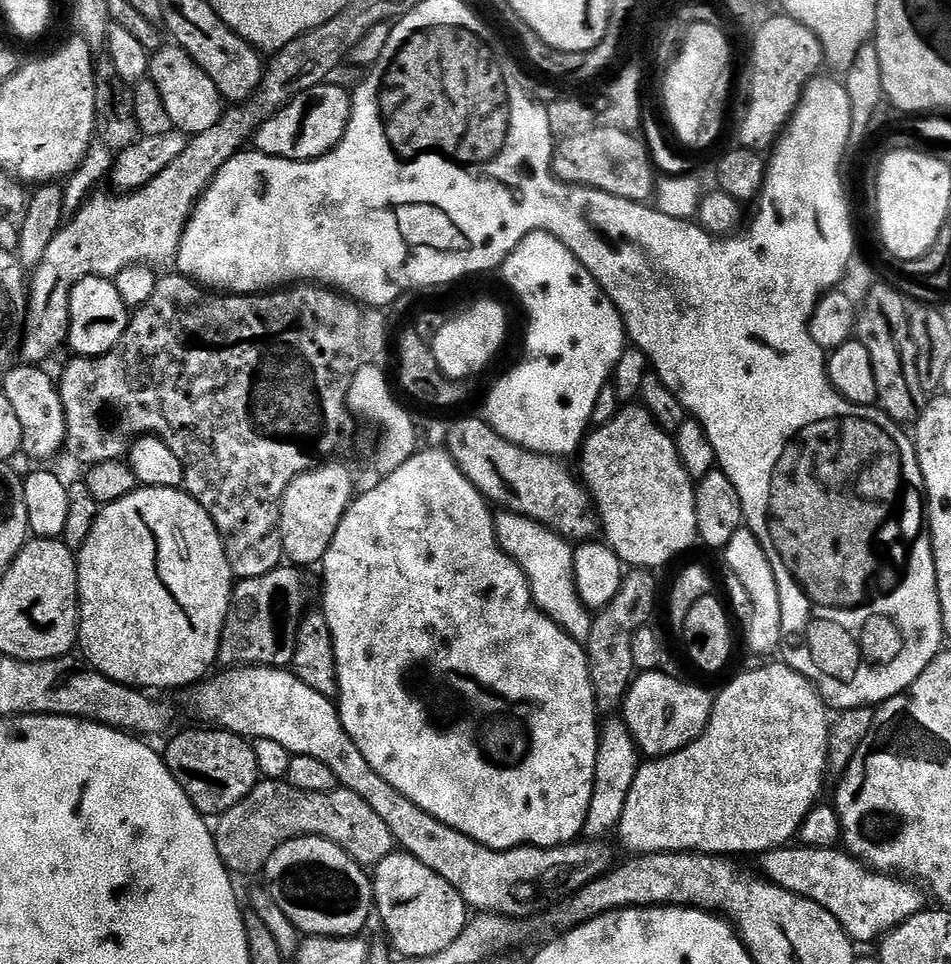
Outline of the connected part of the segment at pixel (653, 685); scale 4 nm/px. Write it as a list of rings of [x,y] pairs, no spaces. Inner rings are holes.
[[[641,671],[628,687],[622,705],[623,722],[637,748],[648,758],[668,756],[687,744],[693,744],[708,729],[708,719],[712,713],[714,696],[711,691],[708,693],[696,684],[675,680],[662,671]]]

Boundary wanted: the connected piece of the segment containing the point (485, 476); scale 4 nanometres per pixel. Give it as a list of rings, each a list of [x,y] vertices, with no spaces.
[[[468,416],[465,420],[460,420],[457,424],[449,423],[447,425],[447,441],[446,441],[446,451],[450,454],[450,458],[454,458],[454,462],[458,466],[458,470],[462,470],[462,474],[466,474],[466,478],[469,482],[475,486],[478,491],[484,495],[485,500],[491,502],[497,509],[503,510],[505,512],[512,512],[514,515],[524,516],[526,519],[530,519],[535,523],[541,524],[541,526],[546,527],[551,532],[556,532],[557,535],[563,536],[565,540],[569,542],[588,542],[593,539],[592,536],[597,535],[598,532],[598,517],[596,514],[595,507],[592,503],[592,498],[588,494],[587,488],[584,487],[583,483],[567,468],[565,461],[563,459],[554,456],[543,456],[540,452],[531,452],[526,450],[522,446],[518,446],[514,442],[510,442],[506,438],[502,438],[497,434],[495,430],[489,426],[487,419],[479,418],[480,420],[475,420],[474,417]]]

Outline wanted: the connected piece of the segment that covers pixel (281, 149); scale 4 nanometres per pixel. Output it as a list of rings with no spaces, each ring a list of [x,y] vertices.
[[[325,83],[315,84],[303,92],[297,92],[284,107],[254,134],[255,151],[282,158],[283,160],[317,160],[338,146],[346,132],[350,120],[352,100],[349,89]]]

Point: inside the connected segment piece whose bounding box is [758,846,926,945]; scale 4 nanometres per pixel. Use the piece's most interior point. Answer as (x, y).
(868, 904)

